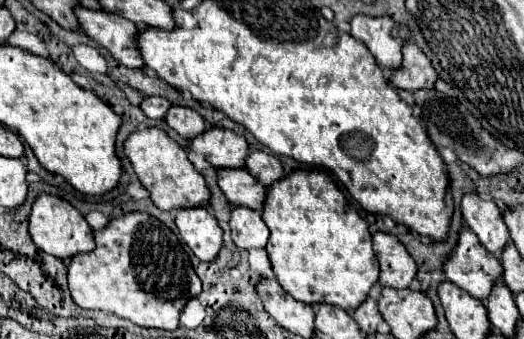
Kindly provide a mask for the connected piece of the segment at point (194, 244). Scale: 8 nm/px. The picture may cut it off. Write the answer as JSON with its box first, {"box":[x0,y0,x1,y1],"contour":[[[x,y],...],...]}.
{"box":[176,207,222,261],"contour":[[[206,207],[180,209],[176,225],[182,239],[200,261],[214,261],[222,249],[222,229]]]}

